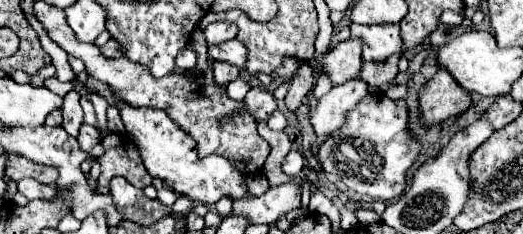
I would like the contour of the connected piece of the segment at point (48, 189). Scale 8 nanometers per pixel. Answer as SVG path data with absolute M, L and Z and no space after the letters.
M31 177L19 181L19 183L17 183L17 191L19 191L21 195L25 195L29 201L36 199L51 200L55 198L55 187L43 185L43 183L39 183L39 181L31 179Z

